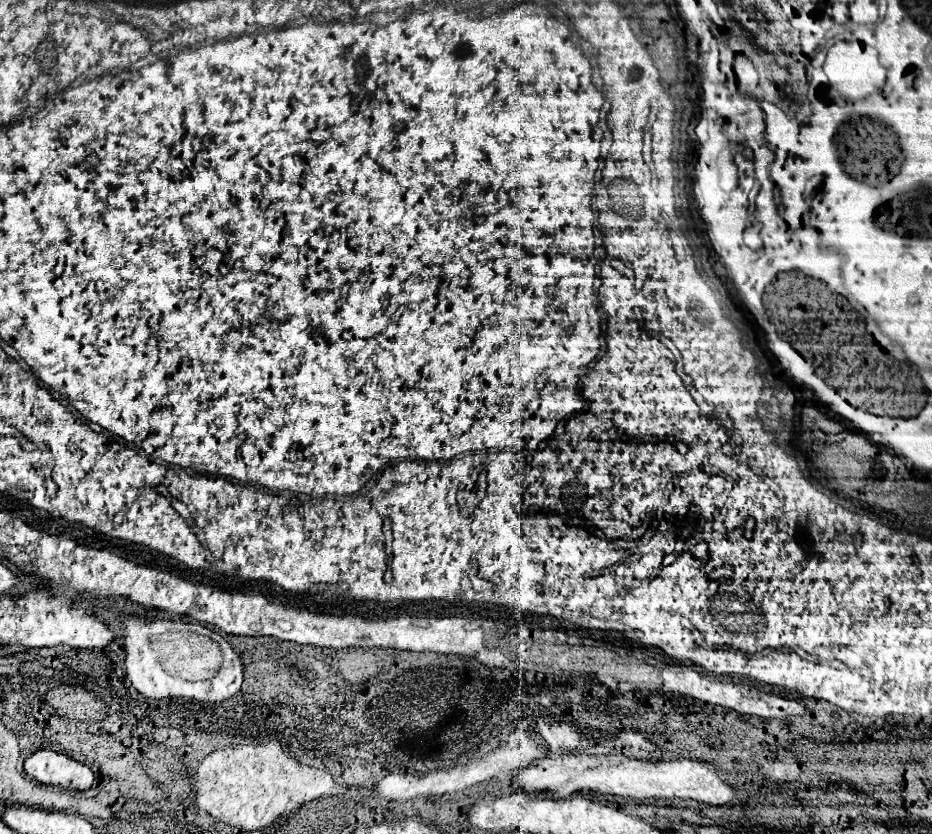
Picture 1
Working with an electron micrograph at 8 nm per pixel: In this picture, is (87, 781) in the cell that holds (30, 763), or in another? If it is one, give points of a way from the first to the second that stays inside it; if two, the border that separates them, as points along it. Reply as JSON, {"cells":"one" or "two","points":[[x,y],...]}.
{"cells":"one","points":[[50,758]]}

